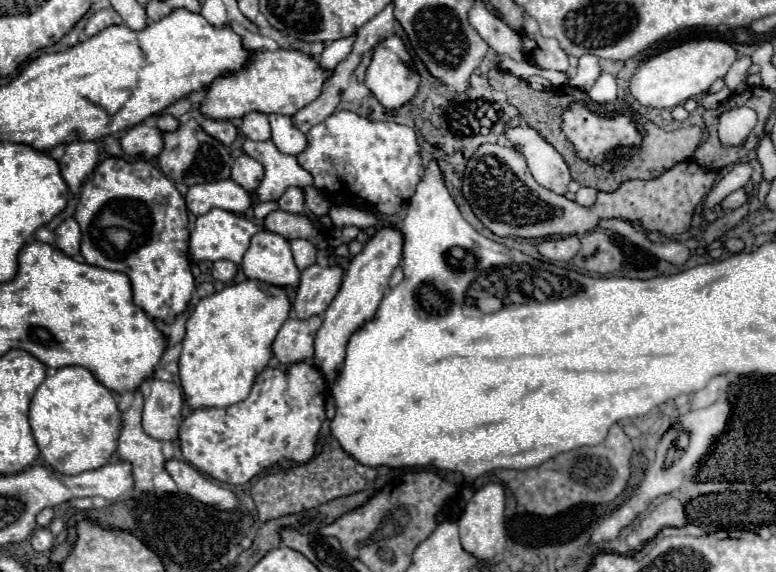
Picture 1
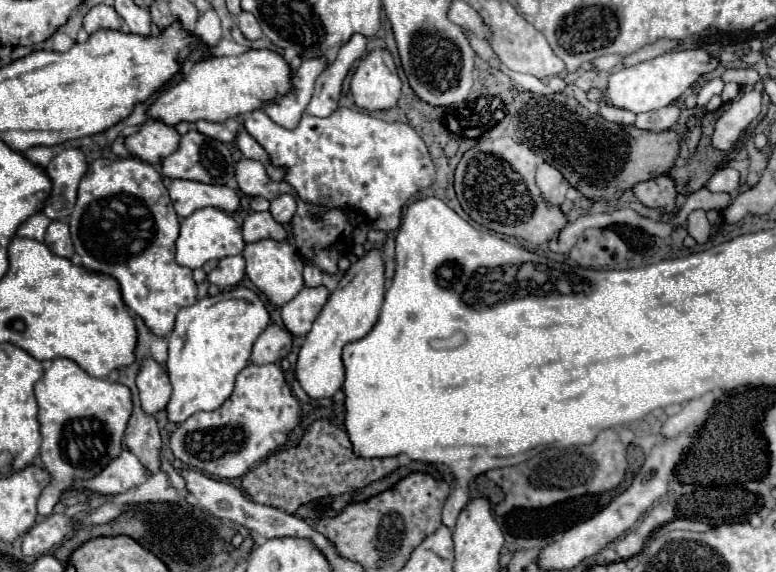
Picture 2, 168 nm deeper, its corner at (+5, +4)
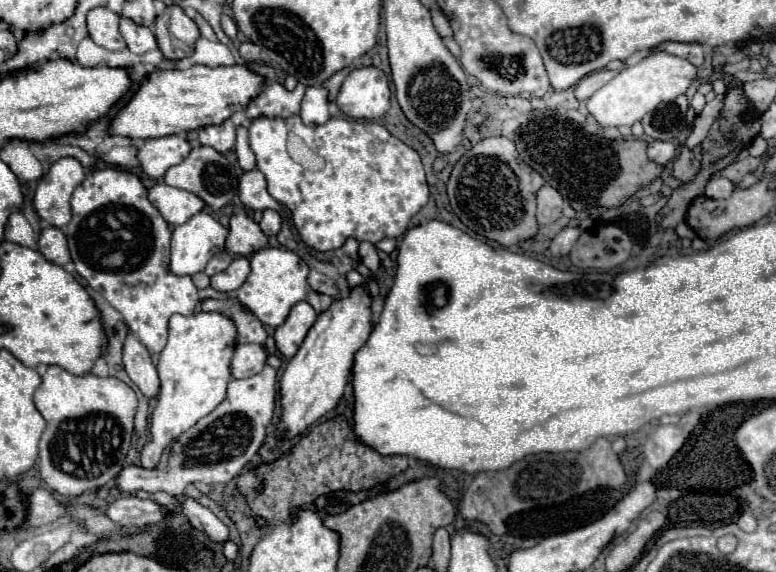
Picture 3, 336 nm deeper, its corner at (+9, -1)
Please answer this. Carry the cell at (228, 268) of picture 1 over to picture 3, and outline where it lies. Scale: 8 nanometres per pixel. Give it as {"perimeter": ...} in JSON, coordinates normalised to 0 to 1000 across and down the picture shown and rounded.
{"perimeter":[[[305,448],[305,451],[295,462],[293,472],[272,483],[272,500],[274,500],[277,507],[282,507],[282,510],[305,507],[305,503],[316,493],[321,472],[323,472],[321,455],[318,455],[316,448]]]}

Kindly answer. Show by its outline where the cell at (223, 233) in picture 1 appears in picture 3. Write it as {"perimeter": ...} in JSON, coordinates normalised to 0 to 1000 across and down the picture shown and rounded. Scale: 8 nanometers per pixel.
{"perimeter":[[[256,371],[251,374],[244,388],[226,395],[223,399],[223,416],[220,416],[220,476],[228,483],[249,483],[254,476],[262,476],[264,462],[280,444],[290,437],[295,402],[282,392],[269,371]]]}

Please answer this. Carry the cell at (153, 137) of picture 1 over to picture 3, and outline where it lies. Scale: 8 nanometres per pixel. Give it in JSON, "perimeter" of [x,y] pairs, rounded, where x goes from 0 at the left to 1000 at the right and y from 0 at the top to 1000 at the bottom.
{"perimeter":[[[210,238],[210,241],[192,241],[187,252],[177,262],[177,276],[182,283],[182,294],[189,308],[205,315],[215,301],[215,294],[231,287],[241,269],[246,266],[246,255],[233,238]]]}

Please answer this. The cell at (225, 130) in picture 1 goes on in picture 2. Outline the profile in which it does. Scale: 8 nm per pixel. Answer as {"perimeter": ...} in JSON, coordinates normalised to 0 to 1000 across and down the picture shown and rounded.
{"perimeter":[[[293,208],[287,215],[272,215],[272,212],[254,212],[251,226],[267,240],[277,240],[277,247],[287,247],[295,250],[303,243],[305,229],[308,229],[308,215],[305,208]]]}

